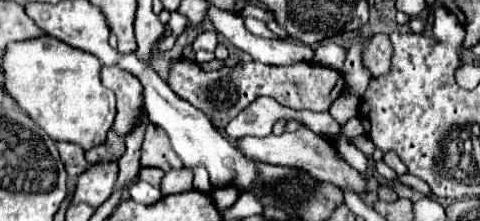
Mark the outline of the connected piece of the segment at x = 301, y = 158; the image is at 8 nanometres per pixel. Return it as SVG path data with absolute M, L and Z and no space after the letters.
M302 125L296 133L284 133L284 135L268 135L268 137L240 137L238 139L238 149L260 163L268 163L268 165L284 165L284 167L300 167L308 173L312 173L316 179L320 181L328 181L332 185L338 185L340 189L350 189L358 195L364 195L368 191L366 187L366 179L352 167L348 167L346 161L340 161L334 153L334 149L330 147L328 141L324 141L322 137L318 137L316 133L312 133L306 125Z

